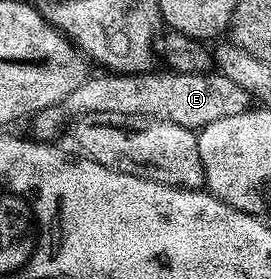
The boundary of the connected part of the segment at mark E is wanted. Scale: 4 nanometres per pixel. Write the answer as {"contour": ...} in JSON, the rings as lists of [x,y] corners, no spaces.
{"contour":[[[148,69],[137,75],[124,75],[122,73],[99,73],[96,77],[89,77],[85,85],[74,90],[61,106],[52,107],[49,118],[53,122],[62,124],[63,111],[67,117],[84,115],[85,113],[125,113],[126,115],[143,115],[146,119],[164,119],[173,121],[173,125],[181,125],[185,129],[198,132],[200,127],[213,125],[213,121],[222,121],[224,117],[237,117],[237,113],[252,110],[253,96],[241,85],[229,81],[229,77],[218,73],[177,73],[166,69]]]}

